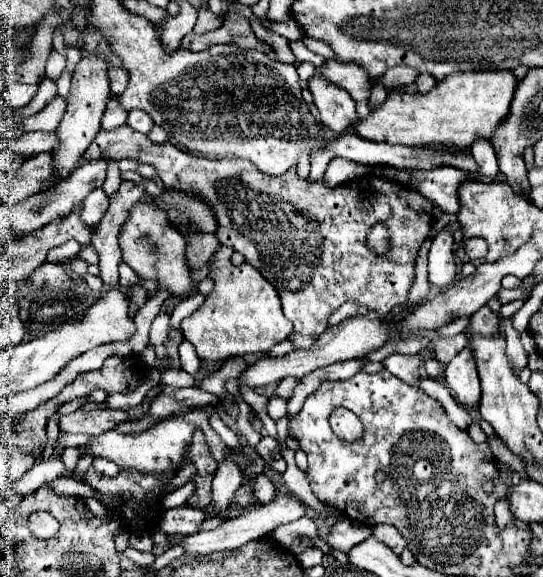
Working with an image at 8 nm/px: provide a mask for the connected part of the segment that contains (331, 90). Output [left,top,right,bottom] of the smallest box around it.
[308,77,358,133]

